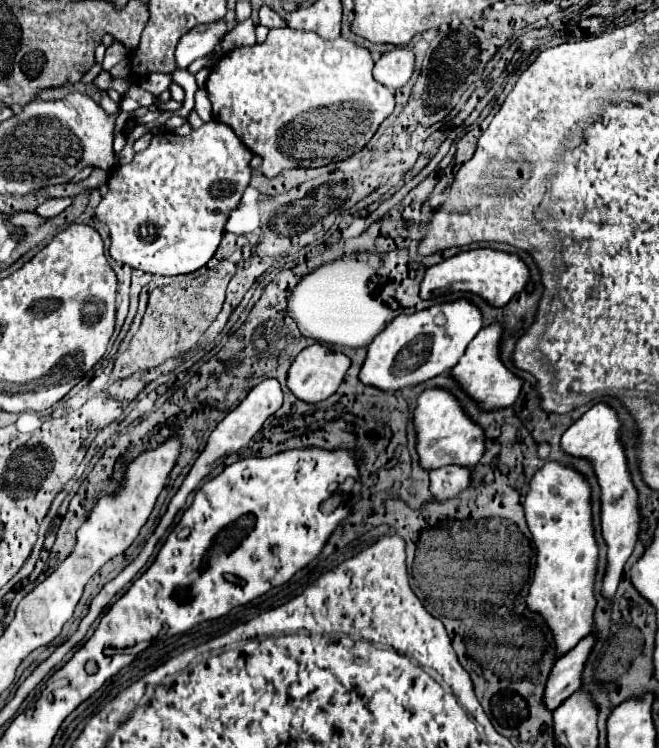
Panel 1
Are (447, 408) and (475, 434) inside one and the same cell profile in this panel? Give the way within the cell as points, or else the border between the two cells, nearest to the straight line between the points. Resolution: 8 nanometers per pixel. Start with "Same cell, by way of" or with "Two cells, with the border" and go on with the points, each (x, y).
Same cell, by way of (460, 423)

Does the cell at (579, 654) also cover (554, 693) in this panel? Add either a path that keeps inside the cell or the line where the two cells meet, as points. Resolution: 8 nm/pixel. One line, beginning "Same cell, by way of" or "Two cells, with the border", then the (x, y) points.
Same cell, by way of (568, 674)

